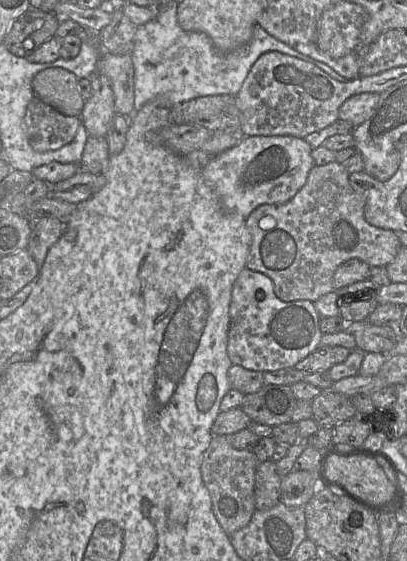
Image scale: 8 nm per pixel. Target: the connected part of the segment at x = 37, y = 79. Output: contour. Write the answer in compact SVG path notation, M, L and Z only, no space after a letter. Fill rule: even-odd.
M61 67L38 72L32 81L35 96L67 116L81 117L86 100L79 90L79 78Z

